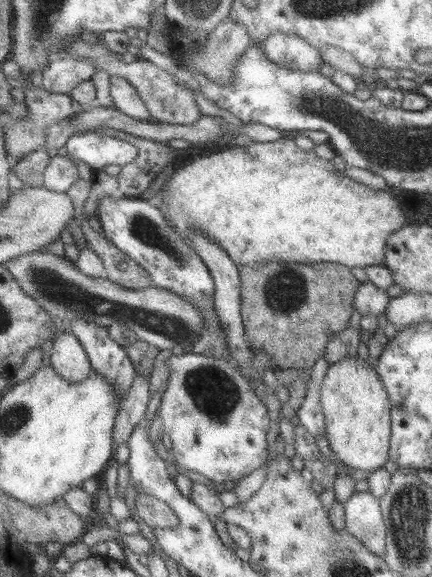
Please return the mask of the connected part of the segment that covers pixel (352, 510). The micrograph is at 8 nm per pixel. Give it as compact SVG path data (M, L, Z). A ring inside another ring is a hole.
M368 491L353 493L342 505L345 529L360 540L374 555L385 555L386 524L382 519L380 500Z

